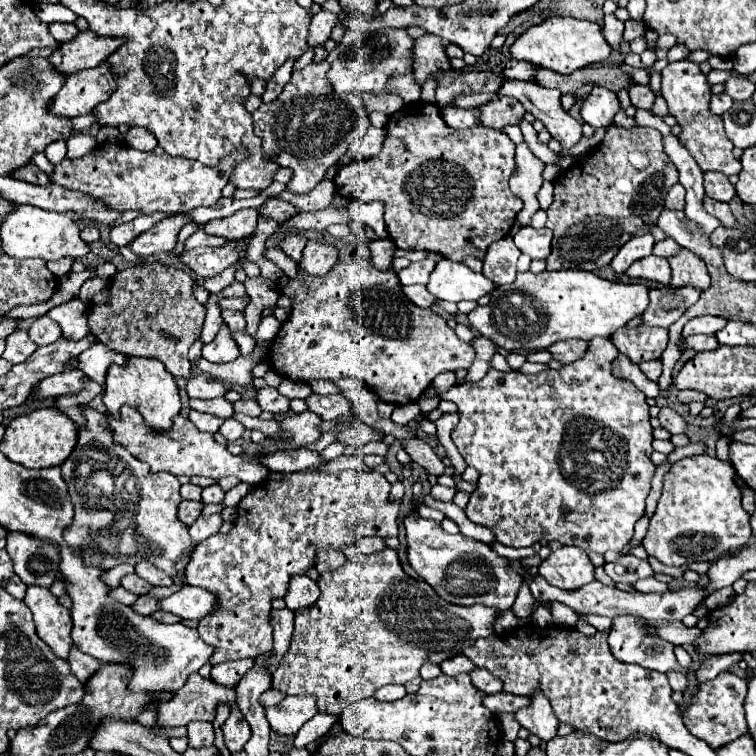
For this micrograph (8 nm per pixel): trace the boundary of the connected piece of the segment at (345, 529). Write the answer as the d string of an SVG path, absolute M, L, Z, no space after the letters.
M288 472L282 476L282 480L270 478L262 484L256 484L252 492L248 492L238 502L232 530L228 534L212 534L210 538L202 540L192 552L192 560L186 568L186 582L218 596L216 610L202 618L198 624L202 640L216 646L216 654L212 656L210 664L238 658L256 658L272 650L272 600L284 598L294 574L308 572L316 566L320 550L340 550L342 546L356 546L358 536L398 536L402 502L390 500L390 482L380 472Z

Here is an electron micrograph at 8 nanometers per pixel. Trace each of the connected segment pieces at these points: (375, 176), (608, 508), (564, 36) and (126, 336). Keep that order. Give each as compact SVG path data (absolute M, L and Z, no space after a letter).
M420 100L406 104L402 110L390 116L380 154L340 166L338 174L334 176L334 184L338 194L346 200L382 200L386 204L386 230L398 248L432 250L454 262L462 260L466 254L482 260L492 242L510 234L516 212L522 206L522 202L508 188L508 178L516 166L514 150L516 144L502 130L486 128L482 124L454 130L446 126L436 104Z
M592 338L590 348L584 354L584 358L580 358L578 362L562 366L560 370L550 370L550 378L542 376L542 374L540 376L528 376L528 374L514 372L514 370L512 372L498 372L492 368L492 370L488 370L488 374L482 380L456 384L442 396L446 400L452 400L458 406L458 414L460 414L460 422L452 430L452 442L458 446L464 462L480 472L480 478L476 482L476 490L470 494L470 502L466 506L466 516L472 522L490 528L500 544L512 546L512 548L528 548L540 540L546 540L546 542L558 540L560 544L570 544L570 546L578 546L582 550L594 550L598 554L604 554L608 550L620 552L632 540L634 524L644 514L644 500L650 492L650 480L654 476L656 466L650 460L652 426L650 426L646 396L640 390L636 390L636 386L632 386L630 382L616 380L612 376L610 364L616 356L618 356L618 350L608 338Z
M552 16L540 24L526 28L526 32L520 34L510 46L510 56L514 60L532 62L536 66L554 70L558 74L568 74L576 68L606 60L608 54L610 54L610 44L604 40L602 28L598 24L588 20L562 18L562 16Z
M162 262L142 264L142 266L130 266L122 272L118 272L110 284L108 284L108 300L106 304L94 304L88 312L88 326L92 334L110 350L122 352L126 356L138 356L138 358L156 358L160 360L166 370L172 376L188 378L190 376L190 360L188 360L188 348L190 344L200 336L206 308L196 302L192 296L192 278L184 270L170 268Z

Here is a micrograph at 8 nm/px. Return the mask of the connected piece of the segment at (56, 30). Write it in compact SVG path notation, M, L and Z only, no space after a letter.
M54 22L50 24L50 34L58 40L58 42L68 42L70 38L74 38L78 34L78 28L74 24L60 24Z

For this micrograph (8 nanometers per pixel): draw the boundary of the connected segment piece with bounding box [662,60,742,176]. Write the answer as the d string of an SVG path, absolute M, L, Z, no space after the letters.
M672 62L662 70L662 96L668 102L670 114L678 120L682 134L680 144L692 154L692 158L698 162L702 172L722 172L726 176L738 174L742 170L740 160L732 154L732 142L724 134L722 118L712 114L708 110L708 98L710 98L710 86L706 82L706 76L700 72L698 64L694 62Z

